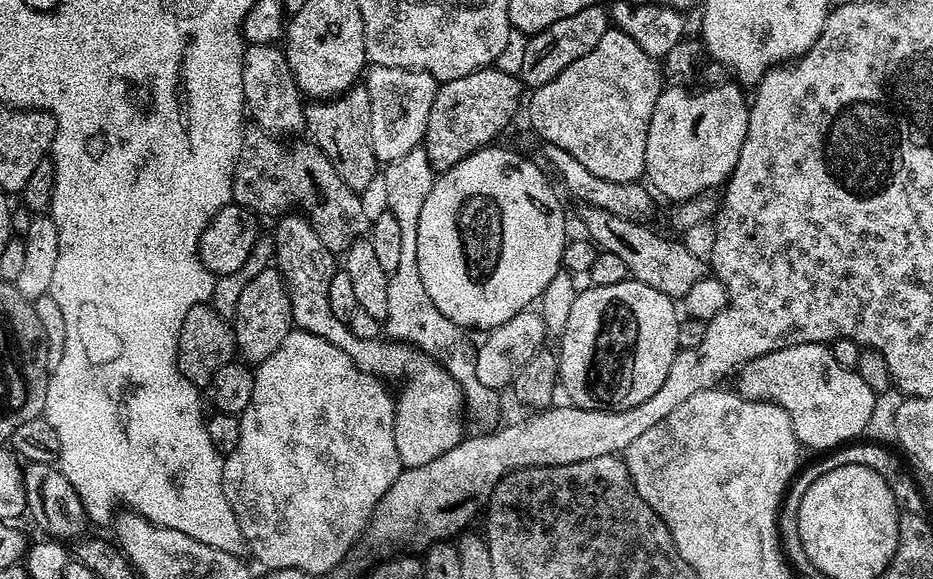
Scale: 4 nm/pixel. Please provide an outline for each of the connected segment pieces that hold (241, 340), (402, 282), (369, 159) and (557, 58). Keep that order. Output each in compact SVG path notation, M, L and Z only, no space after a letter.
M270 266L262 270L262 274L257 274L238 297L238 310L234 317L236 351L249 365L258 366L270 358L278 346L282 346L282 338L286 338L293 328L290 293L284 275L279 268Z
M422 146L415 147L409 153L404 154L396 160L389 161L383 169L382 180L384 176L384 196L386 198L385 207L387 211L394 214L394 218L398 219L398 226L401 227L401 259L398 262L397 269L389 273L387 282L387 318L384 321L385 333L394 340L403 340L404 343L410 343L420 348L421 351L427 353L432 359L439 360L440 364L454 378L460 387L465 409L480 424L480 426L493 425L500 412L500 396L501 393L492 387L487 387L478 379L476 368L475 345L470 344L465 329L458 327L456 323L450 322L448 318L435 306L430 299L430 294L426 294L426 286L422 283L422 276L418 271L417 260L417 236L418 236L418 217L422 212L422 205L426 202L427 195L433 188L433 182L436 177L435 169L429 162L429 156L426 154Z
M353 86L344 93L343 96L333 96L330 100L317 100L309 103L304 110L304 128L309 132L311 139L326 154L326 158L330 158L330 162L334 166L334 170L338 174L338 178L342 178L342 182L346 182L346 186L350 186L350 190L364 194L372 184L372 179L377 179L378 161L372 143L370 142L370 94L367 87Z
M596 3L594 6L586 6L578 10L578 14L569 14L567 18L558 18L558 22L550 22L540 32L533 32L528 36L526 42L526 54L522 61L522 70L519 77L525 89L535 90L546 86L546 82L554 82L566 66L578 62L578 58L590 54L594 46L598 46L602 34L606 34L610 27L610 12L603 3Z

